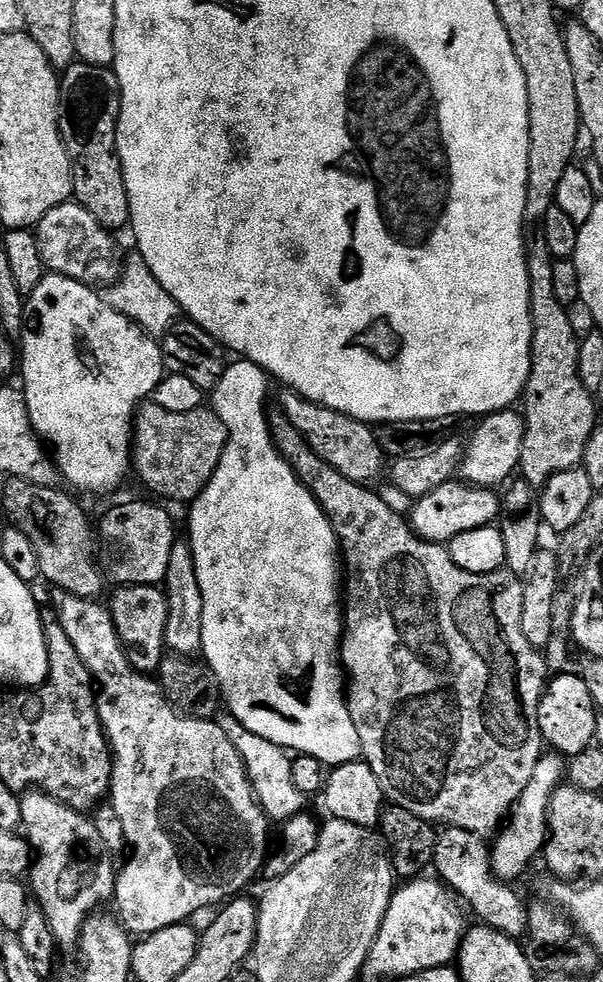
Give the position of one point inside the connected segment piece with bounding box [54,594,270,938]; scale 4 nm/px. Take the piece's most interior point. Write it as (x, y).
(195, 834)

